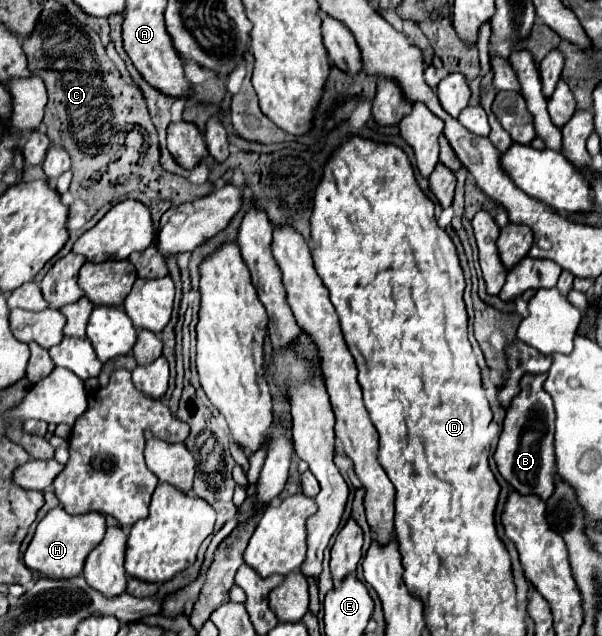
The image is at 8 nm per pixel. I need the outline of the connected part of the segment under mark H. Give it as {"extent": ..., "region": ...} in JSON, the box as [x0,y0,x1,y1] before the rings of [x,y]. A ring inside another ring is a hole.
{"extent":[24,508,106,578],"region":[[[64,508],[50,510],[36,526],[34,538],[24,554],[24,564],[30,570],[38,570],[42,576],[48,578],[72,578],[82,574],[86,556],[100,544],[102,536],[106,532],[104,514],[100,512],[88,512],[80,516],[72,516],[64,512]]]}

